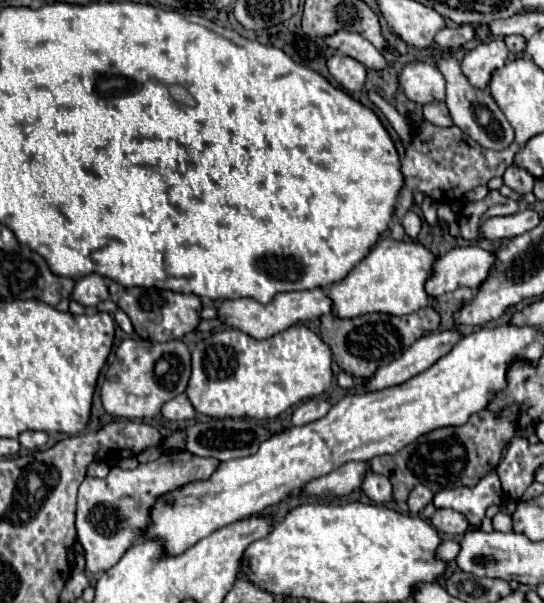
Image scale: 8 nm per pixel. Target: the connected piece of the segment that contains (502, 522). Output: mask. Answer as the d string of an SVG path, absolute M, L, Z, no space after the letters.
M503 512L495 514L495 518L493 518L493 530L497 530L497 532L509 532L511 530L511 518L507 514L503 514Z

